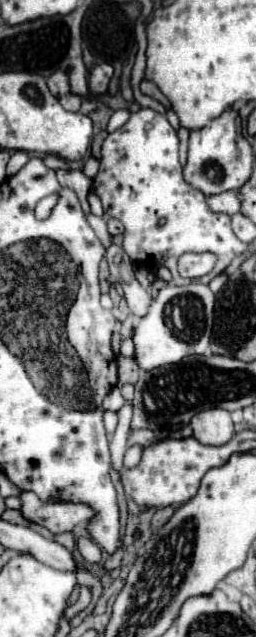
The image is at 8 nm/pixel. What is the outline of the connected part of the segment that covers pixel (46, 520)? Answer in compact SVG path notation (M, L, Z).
M22 492L22 514L36 524L46 526L52 534L74 530L76 524L94 518L96 510L86 504L72 504L72 502L42 502L34 492Z

